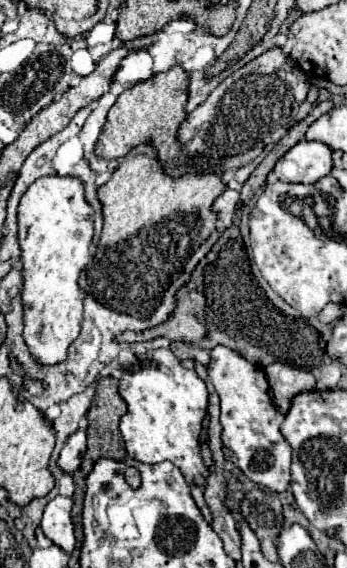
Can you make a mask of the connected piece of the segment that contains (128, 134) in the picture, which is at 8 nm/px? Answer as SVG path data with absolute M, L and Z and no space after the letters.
M175 64L167 72L155 74L149 80L131 86L117 98L117 102L109 110L95 152L103 158L121 158L141 142L151 140L159 150L159 158L165 164L167 174L181 176L183 172L209 170L209 164L213 162L205 162L203 156L187 158L185 144L177 140L177 130L187 120L187 110L185 110L187 98L189 98L189 72L185 72L181 64Z

